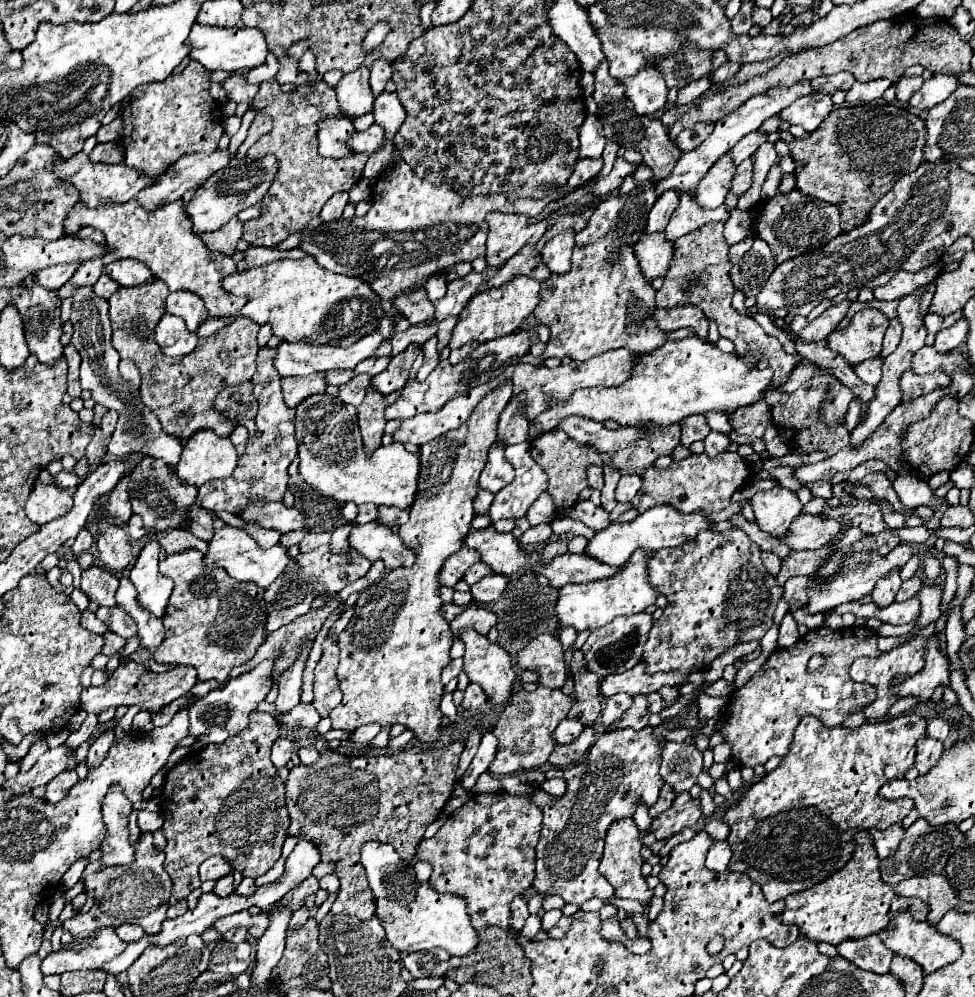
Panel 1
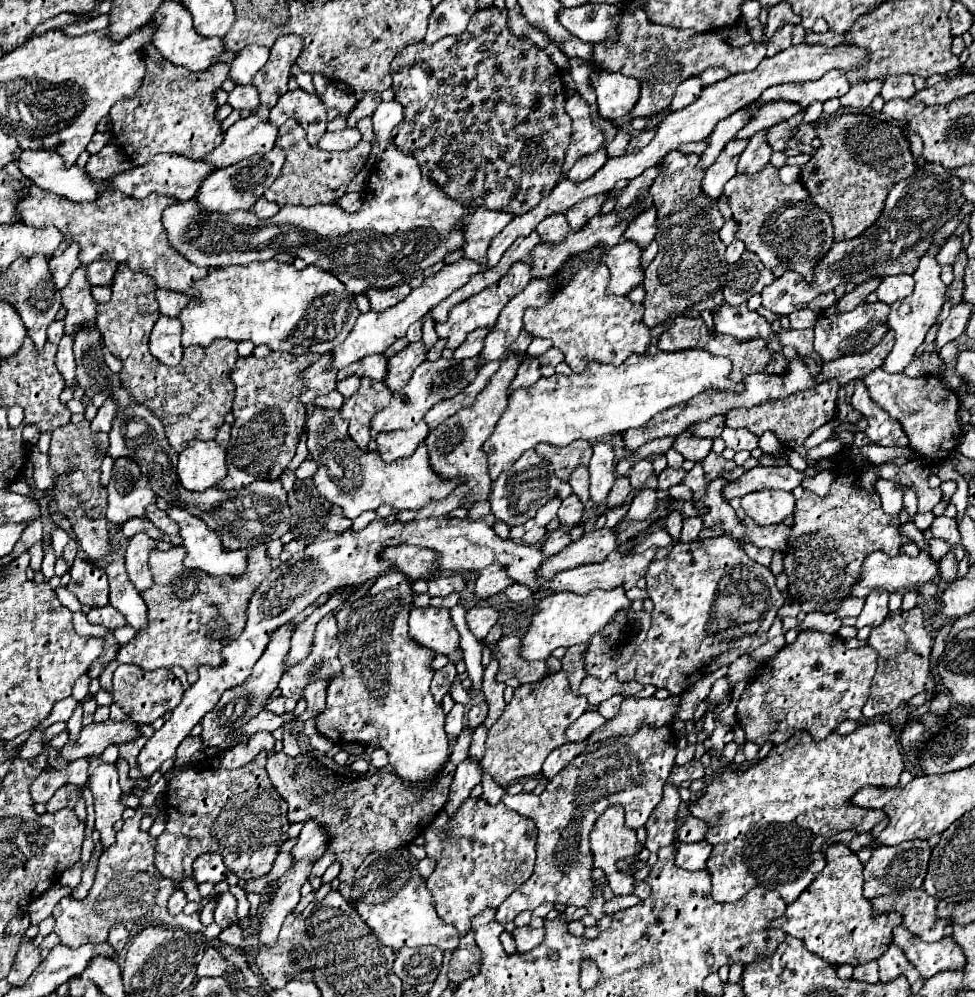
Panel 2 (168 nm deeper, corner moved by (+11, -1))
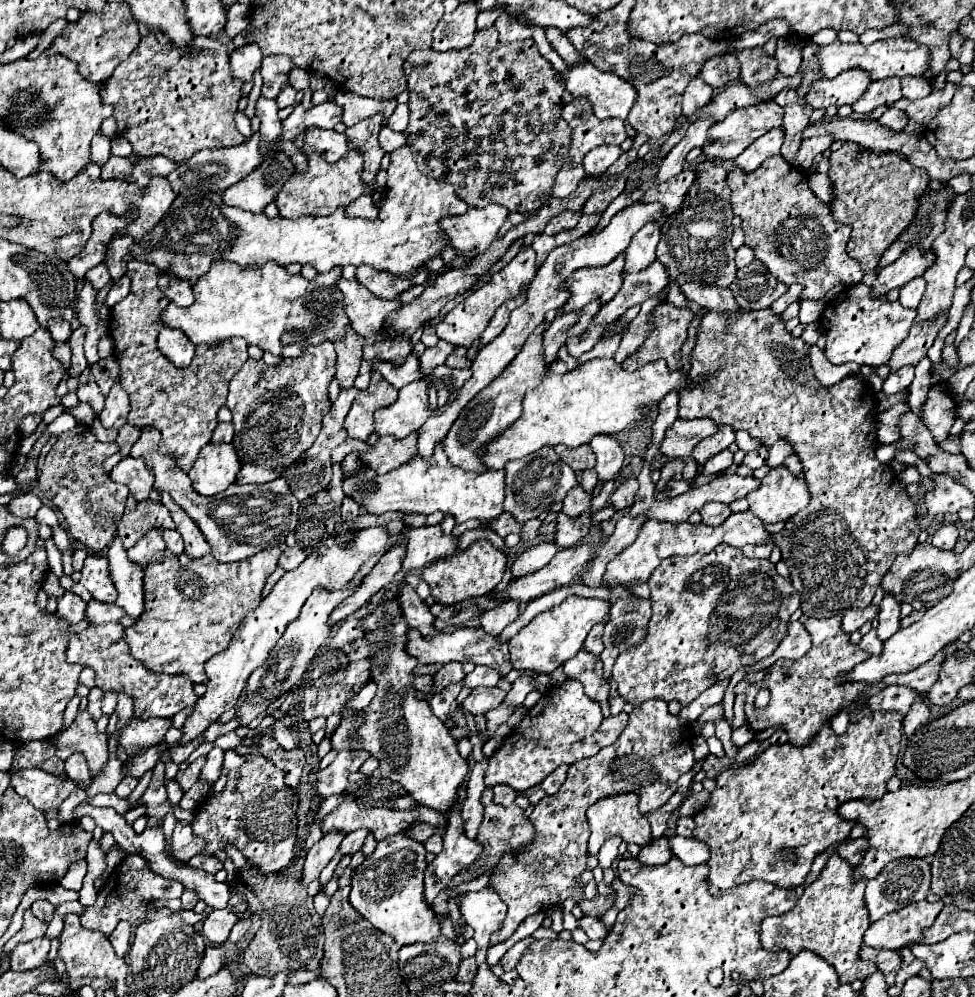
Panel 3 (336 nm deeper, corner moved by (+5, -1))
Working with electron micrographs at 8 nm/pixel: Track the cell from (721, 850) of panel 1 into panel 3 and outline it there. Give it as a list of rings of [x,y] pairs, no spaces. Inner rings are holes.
[[[675,834],[669,838],[669,848],[683,864],[705,864],[709,858],[707,846],[695,838],[681,838]]]

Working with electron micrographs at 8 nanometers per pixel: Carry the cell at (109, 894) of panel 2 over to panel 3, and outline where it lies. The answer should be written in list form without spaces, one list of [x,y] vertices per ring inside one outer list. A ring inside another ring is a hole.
[[[129,854],[121,862],[119,870],[113,876],[109,876],[107,884],[103,886],[103,890],[97,896],[95,906],[85,910],[85,914],[81,916],[81,924],[87,930],[97,930],[97,932],[103,932],[105,936],[109,936],[121,920],[127,920],[131,926],[139,926],[147,918],[147,914],[153,912],[153,908],[149,906],[151,902],[181,898],[181,894],[183,894],[183,886],[179,882],[167,880],[159,874],[153,874],[141,856]]]

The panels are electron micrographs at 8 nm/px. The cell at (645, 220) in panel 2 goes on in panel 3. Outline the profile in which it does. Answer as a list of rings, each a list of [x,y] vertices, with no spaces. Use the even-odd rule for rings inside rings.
[[[647,224],[643,226],[635,236],[631,246],[625,252],[625,272],[639,272],[653,264],[655,258],[655,248],[659,244],[659,226],[657,224]]]

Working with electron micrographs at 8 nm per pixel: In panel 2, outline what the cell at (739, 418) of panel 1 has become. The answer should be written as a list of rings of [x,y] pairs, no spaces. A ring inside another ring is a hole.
[[[715,416],[715,418],[711,418],[709,422],[703,422],[703,424],[697,424],[697,426],[689,428],[689,432],[693,432],[695,436],[717,438],[717,436],[721,436],[723,428],[725,428],[725,418],[723,418],[723,416]]]

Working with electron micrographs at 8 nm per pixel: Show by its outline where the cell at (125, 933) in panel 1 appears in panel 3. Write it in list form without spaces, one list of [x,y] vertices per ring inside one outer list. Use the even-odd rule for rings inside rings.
[[[119,922],[117,928],[111,932],[109,942],[113,944],[115,952],[123,958],[129,952],[129,938],[131,938],[131,926],[129,922]]]

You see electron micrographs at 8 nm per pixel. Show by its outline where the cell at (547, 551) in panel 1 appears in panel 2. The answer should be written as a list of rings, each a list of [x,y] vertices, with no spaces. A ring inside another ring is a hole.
[[[559,528],[559,530],[555,530],[555,532],[543,542],[541,552],[543,552],[545,556],[557,554],[557,552],[561,552],[569,542],[571,542],[571,540],[569,540],[569,532],[567,532],[567,528]]]

